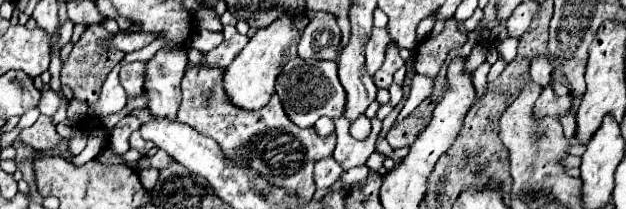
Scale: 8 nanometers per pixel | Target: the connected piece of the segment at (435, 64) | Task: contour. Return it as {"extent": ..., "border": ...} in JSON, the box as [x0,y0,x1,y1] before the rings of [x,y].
{"extent":[414,21,466,77],"border":[[[446,21],[444,29],[438,35],[428,35],[424,41],[420,41],[414,49],[414,69],[420,75],[436,77],[442,63],[446,61],[448,53],[452,49],[458,49],[466,43],[466,37],[458,31],[456,21]]]}

